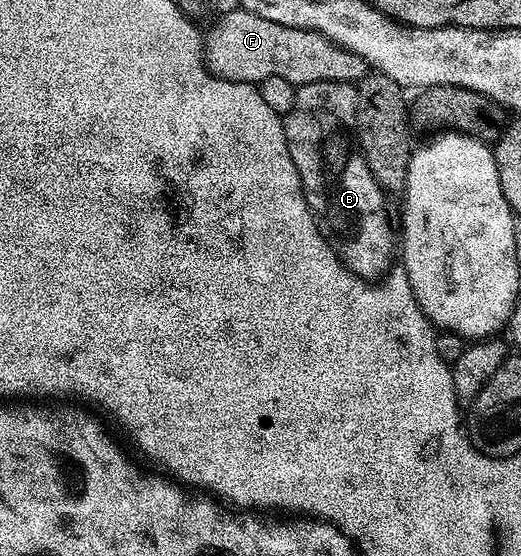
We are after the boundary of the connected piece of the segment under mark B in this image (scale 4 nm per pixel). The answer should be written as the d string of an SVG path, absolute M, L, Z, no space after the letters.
M313 82L298 85L297 102L291 115L283 120L285 138L293 166L297 166L303 183L303 193L311 207L313 218L329 246L339 255L350 272L371 282L382 277L392 267L391 255L397 252L397 232L391 229L391 216L387 213L387 200L379 183L373 178L362 155L347 156L347 135L355 126L355 107L359 93L355 84L345 82Z

